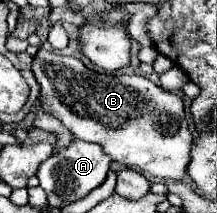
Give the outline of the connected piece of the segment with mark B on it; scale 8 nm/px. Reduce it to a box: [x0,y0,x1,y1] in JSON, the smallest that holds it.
[32,49,192,183]

